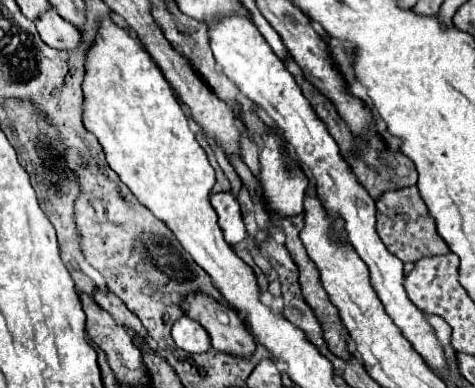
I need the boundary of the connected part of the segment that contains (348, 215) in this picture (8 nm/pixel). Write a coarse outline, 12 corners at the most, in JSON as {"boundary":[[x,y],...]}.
{"boundary":[[249,18],[209,30],[219,70],[263,108],[345,220],[385,312],[429,366],[445,356],[375,232],[361,186]]}

